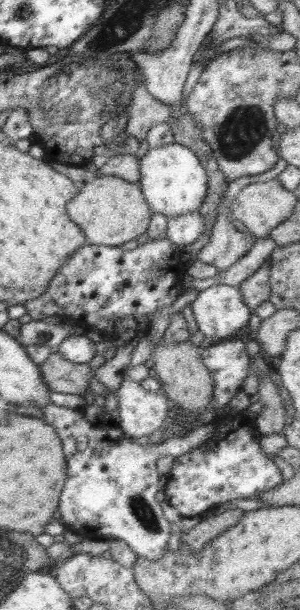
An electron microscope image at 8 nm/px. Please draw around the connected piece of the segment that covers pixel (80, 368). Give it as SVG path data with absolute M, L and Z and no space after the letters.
M53 350L39 366L42 380L49 386L51 392L73 393L83 397L85 391L90 391L88 383L93 371L88 364L71 363Z

